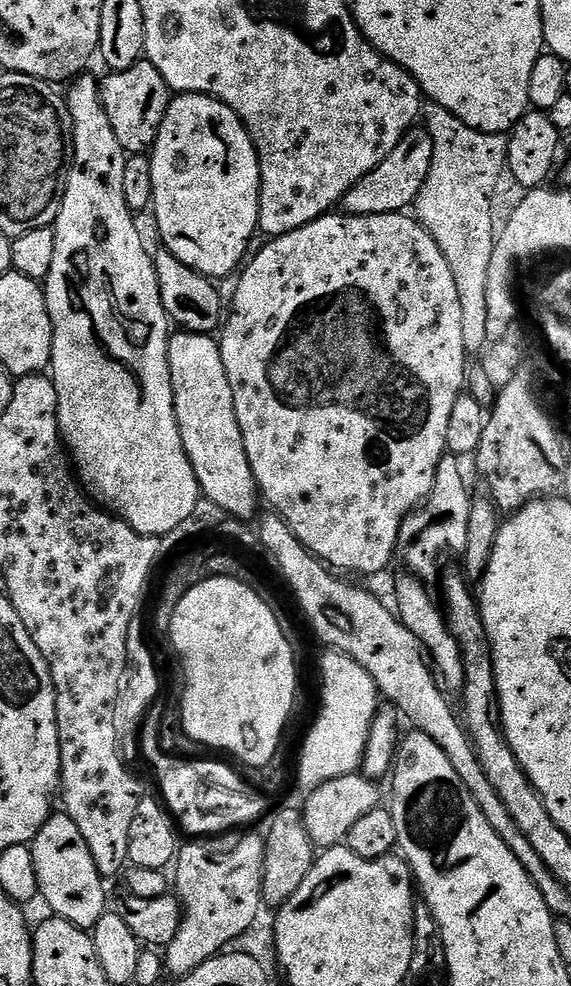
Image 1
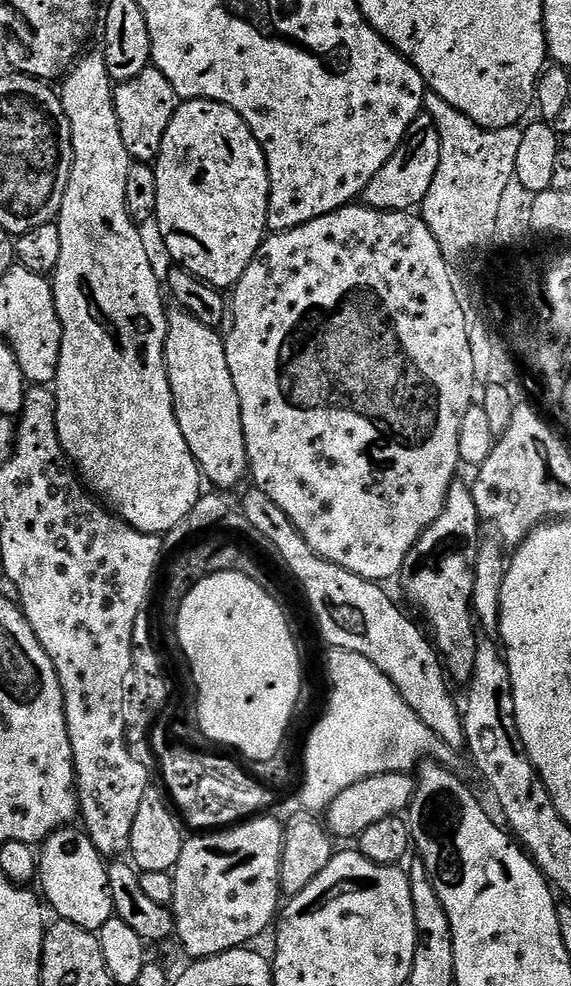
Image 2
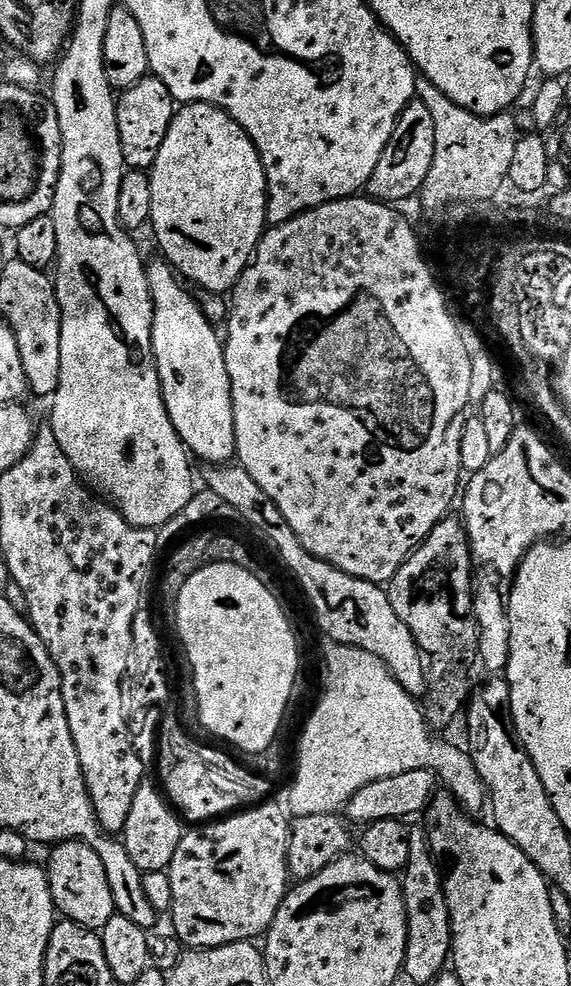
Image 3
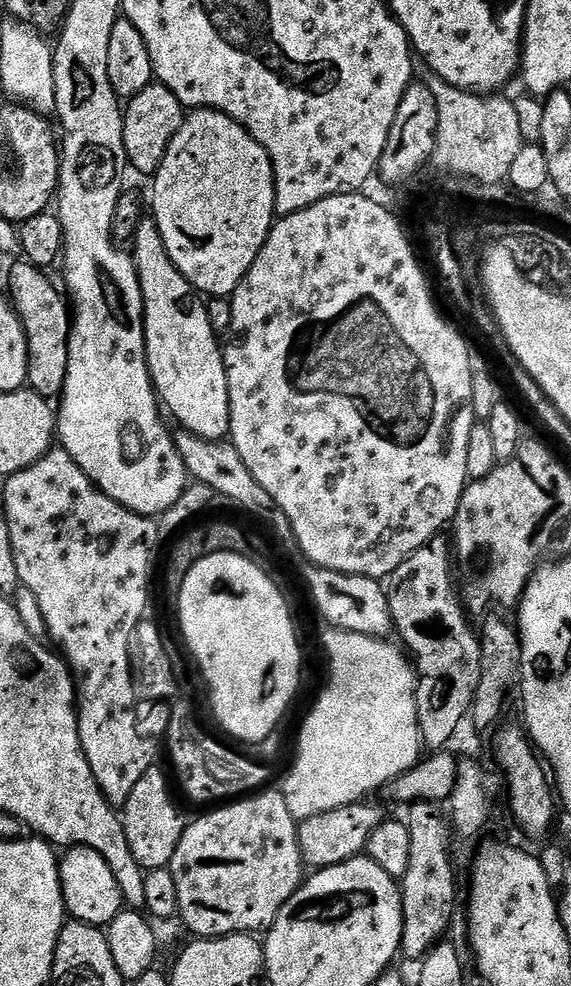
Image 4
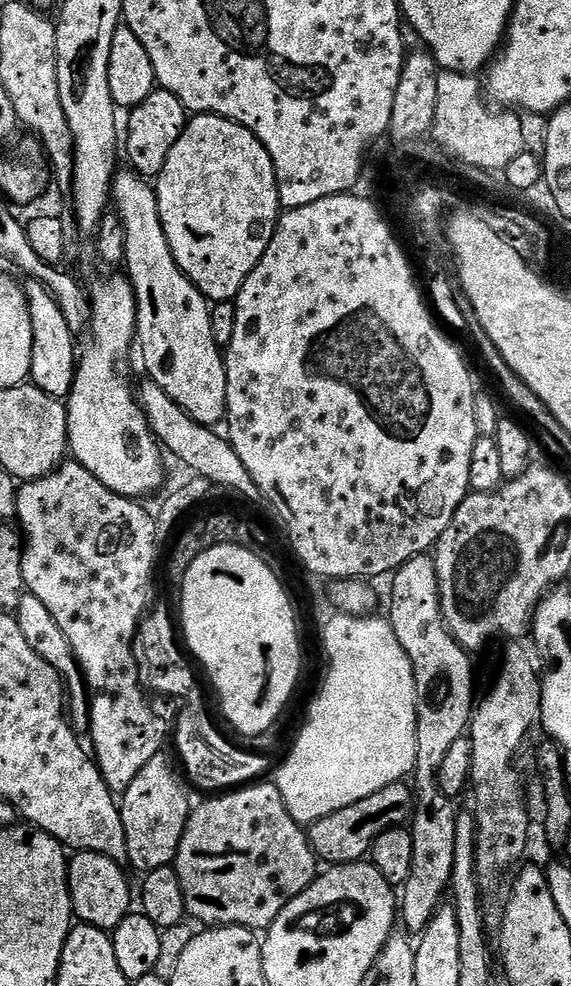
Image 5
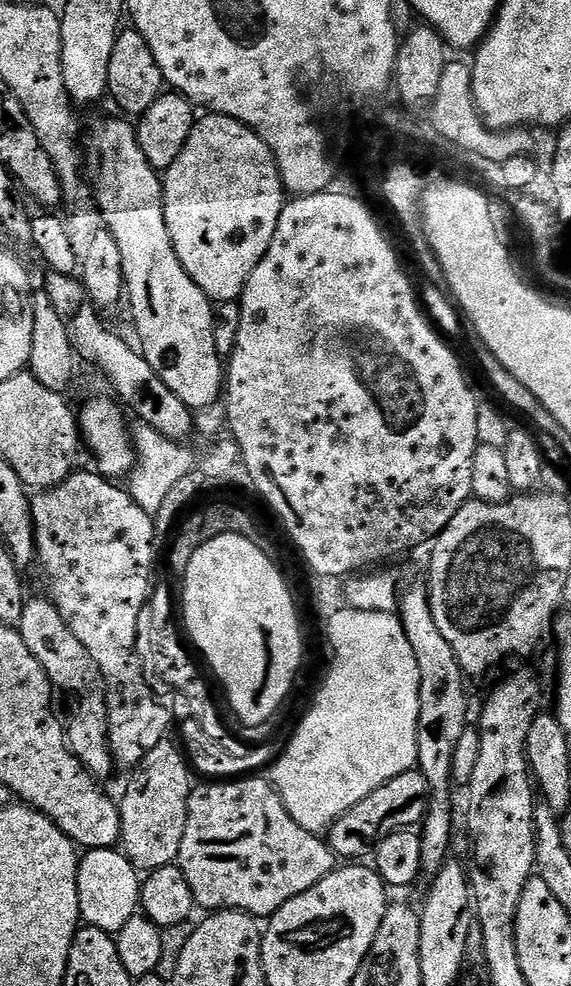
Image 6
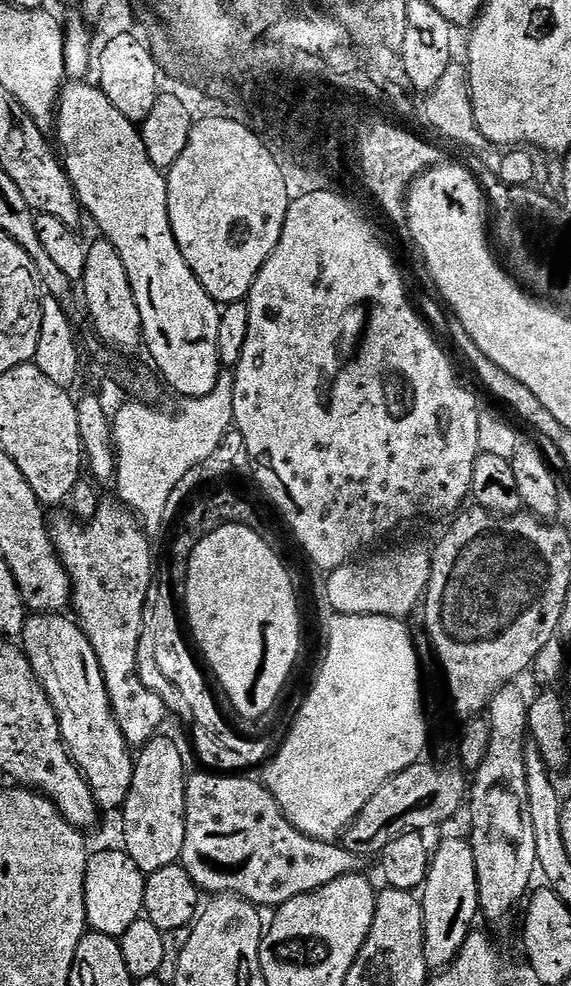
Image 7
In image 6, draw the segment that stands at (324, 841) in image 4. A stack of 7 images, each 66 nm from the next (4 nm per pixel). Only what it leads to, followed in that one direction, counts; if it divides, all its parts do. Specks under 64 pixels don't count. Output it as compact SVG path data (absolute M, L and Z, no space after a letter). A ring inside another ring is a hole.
M419 770L403 772L400 776L390 778L390 782L366 794L366 798L358 802L358 806L346 810L346 814L342 814L333 822L332 827L327 829L326 839L333 854L344 862L363 861L367 852L368 855L375 853L382 838L401 832L404 828L415 829L428 812L431 794L430 786Z

